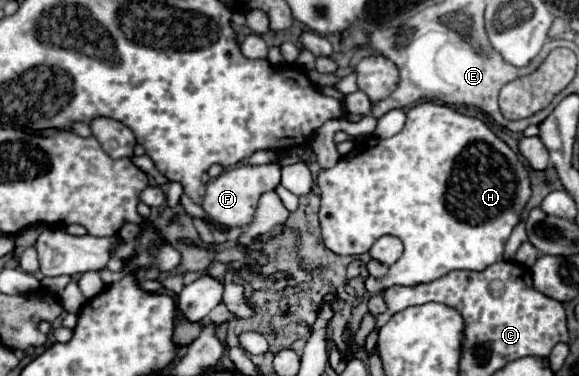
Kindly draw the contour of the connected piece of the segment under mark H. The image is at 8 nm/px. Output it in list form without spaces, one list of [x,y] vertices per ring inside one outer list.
[[[431,101],[419,103],[415,107],[411,107],[407,111],[407,121],[401,133],[389,137],[389,139],[379,139],[379,137],[359,137],[351,149],[351,153],[347,153],[345,157],[339,159],[337,165],[333,165],[331,169],[321,169],[317,183],[321,187],[321,209],[319,209],[319,221],[321,221],[321,233],[323,233],[323,241],[325,247],[331,249],[333,253],[339,255],[361,255],[365,251],[371,249],[371,245],[383,237],[383,235],[395,235],[403,241],[405,251],[403,255],[389,267],[389,271],[379,277],[379,279],[371,279],[365,281],[365,289],[369,293],[381,293],[389,287],[395,285],[405,285],[405,287],[415,287],[419,283],[431,283],[443,275],[447,275],[449,271],[455,269],[471,269],[471,271],[483,271],[489,265],[497,263],[503,259],[503,249],[505,243],[513,231],[513,227],[519,223],[519,215],[523,211],[523,207],[527,205],[529,197],[531,197],[531,187],[529,187],[529,173],[525,169],[525,165],[519,161],[519,157],[481,121],[475,117],[467,117],[457,113],[455,109],[447,107],[447,105],[437,105]]]

